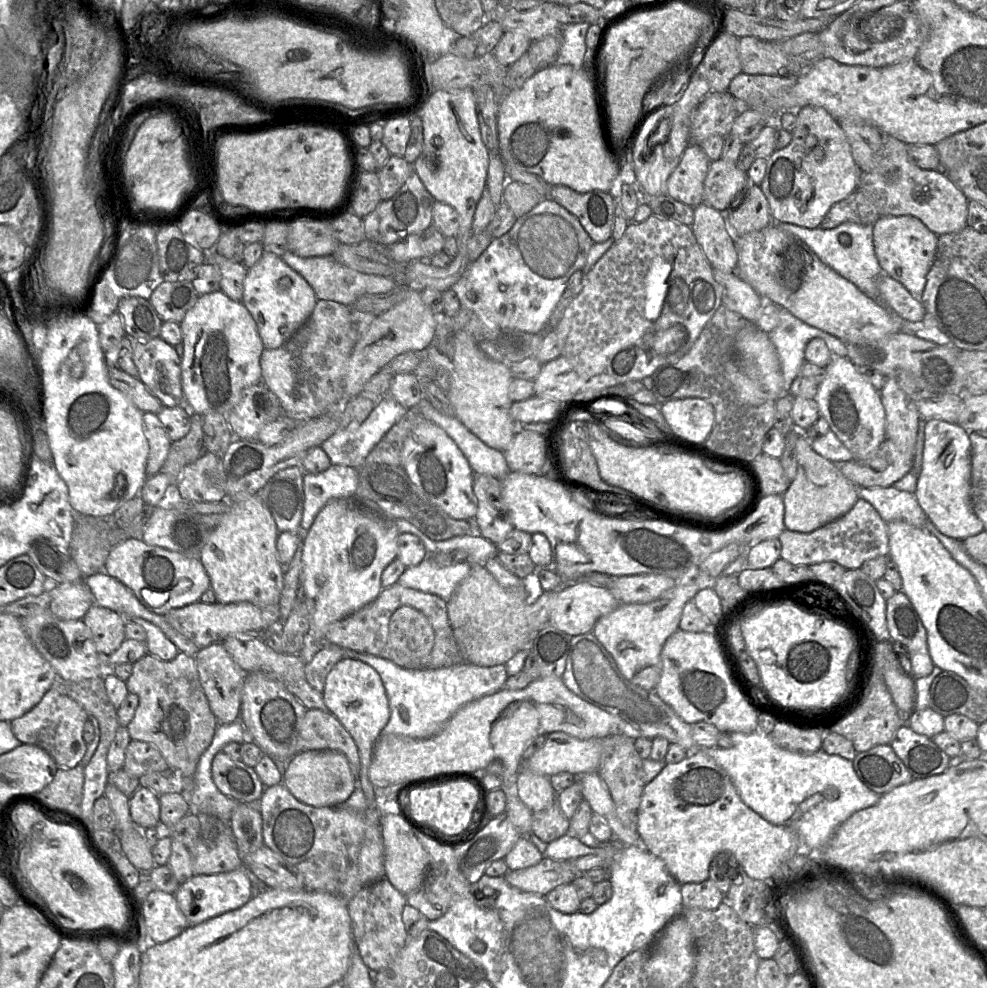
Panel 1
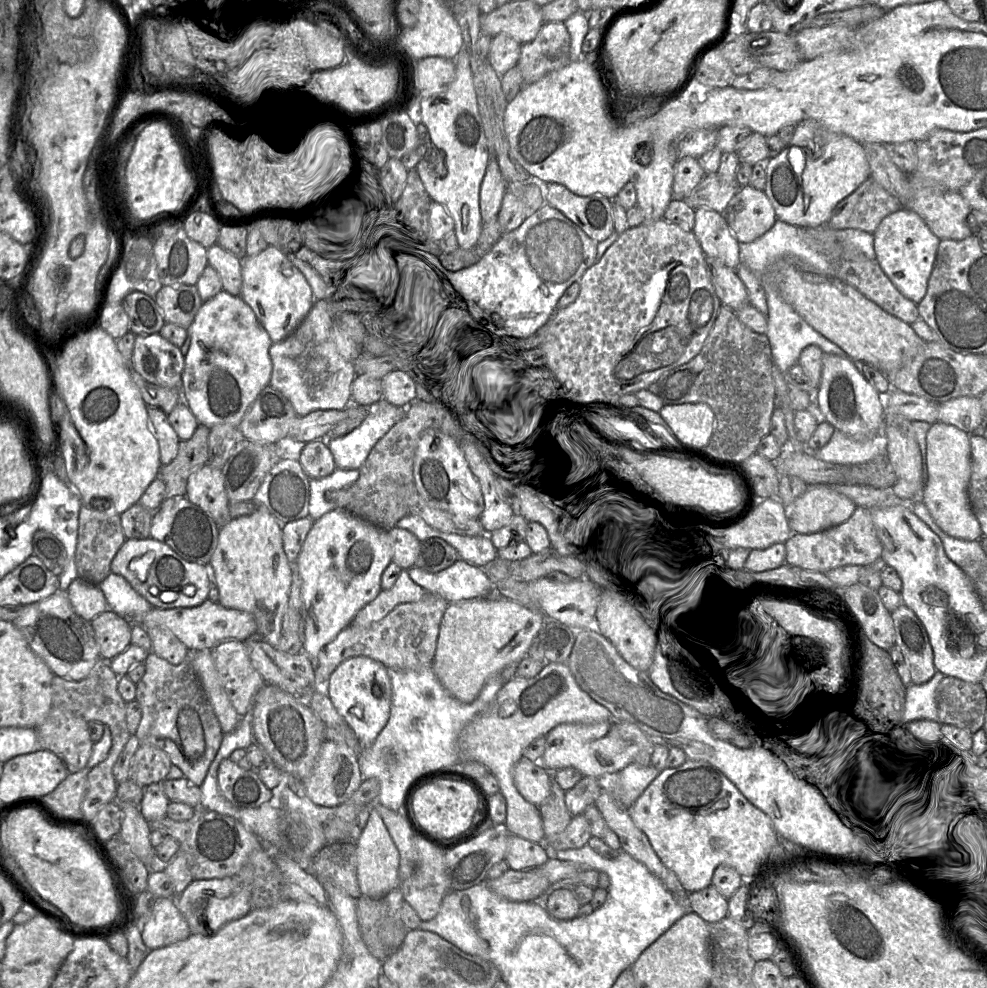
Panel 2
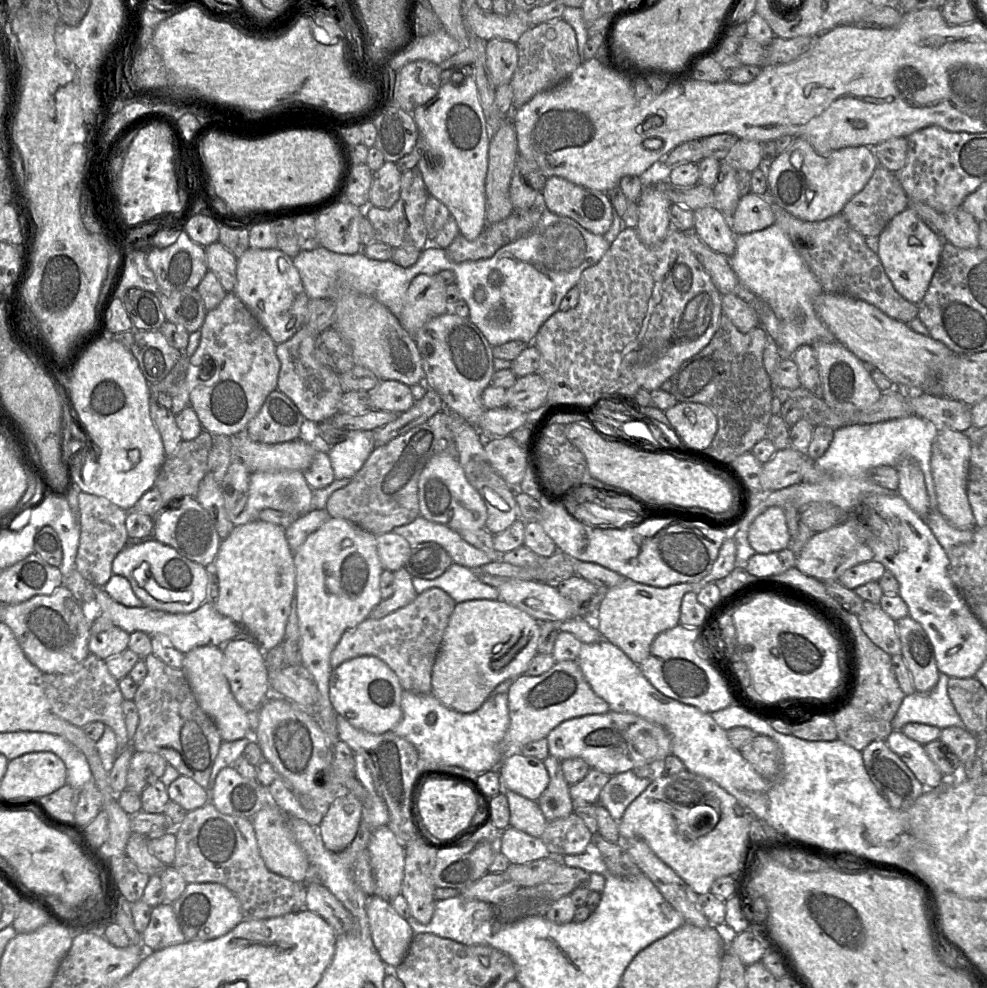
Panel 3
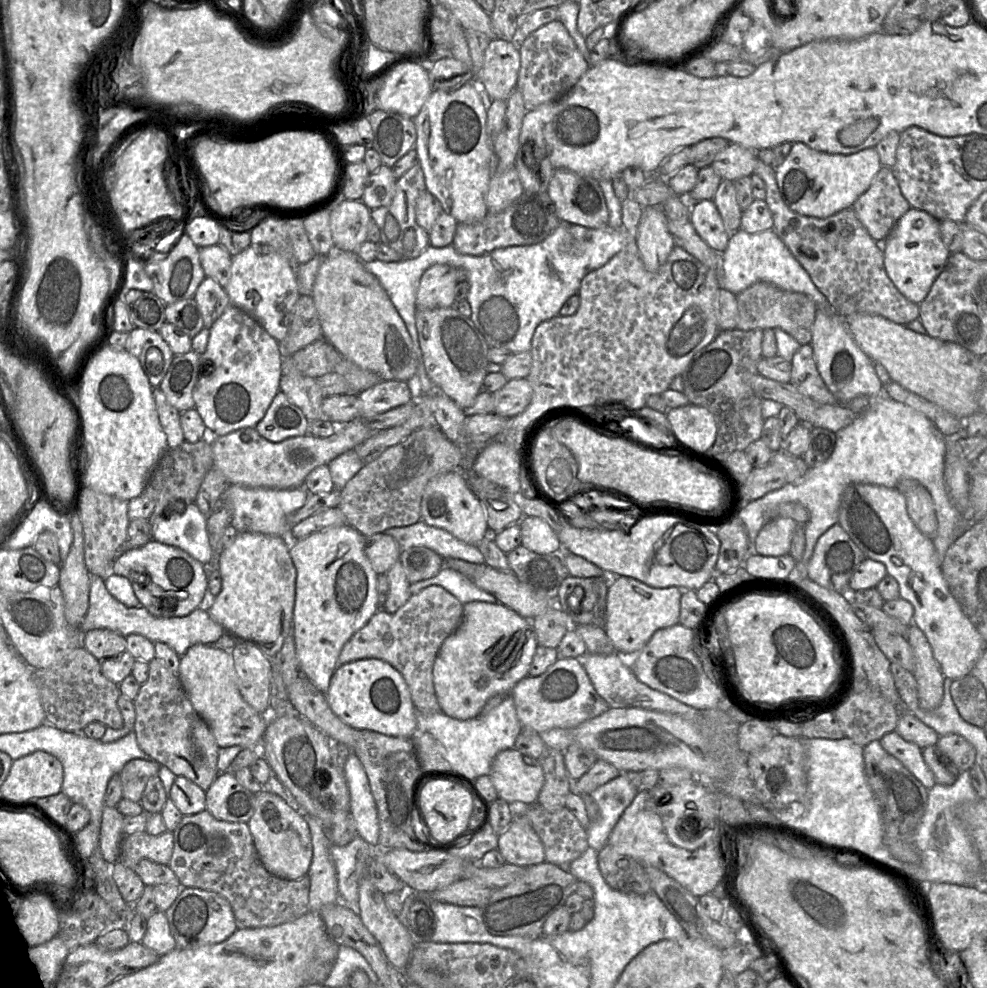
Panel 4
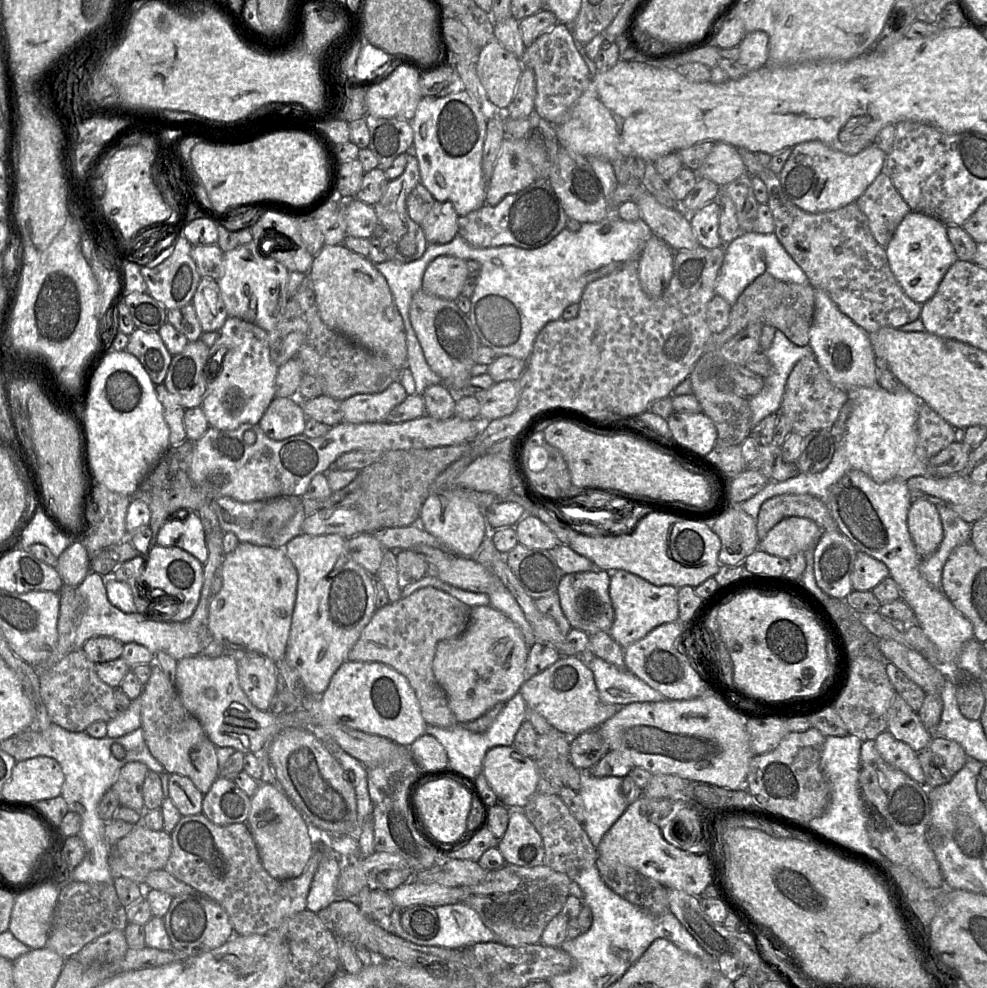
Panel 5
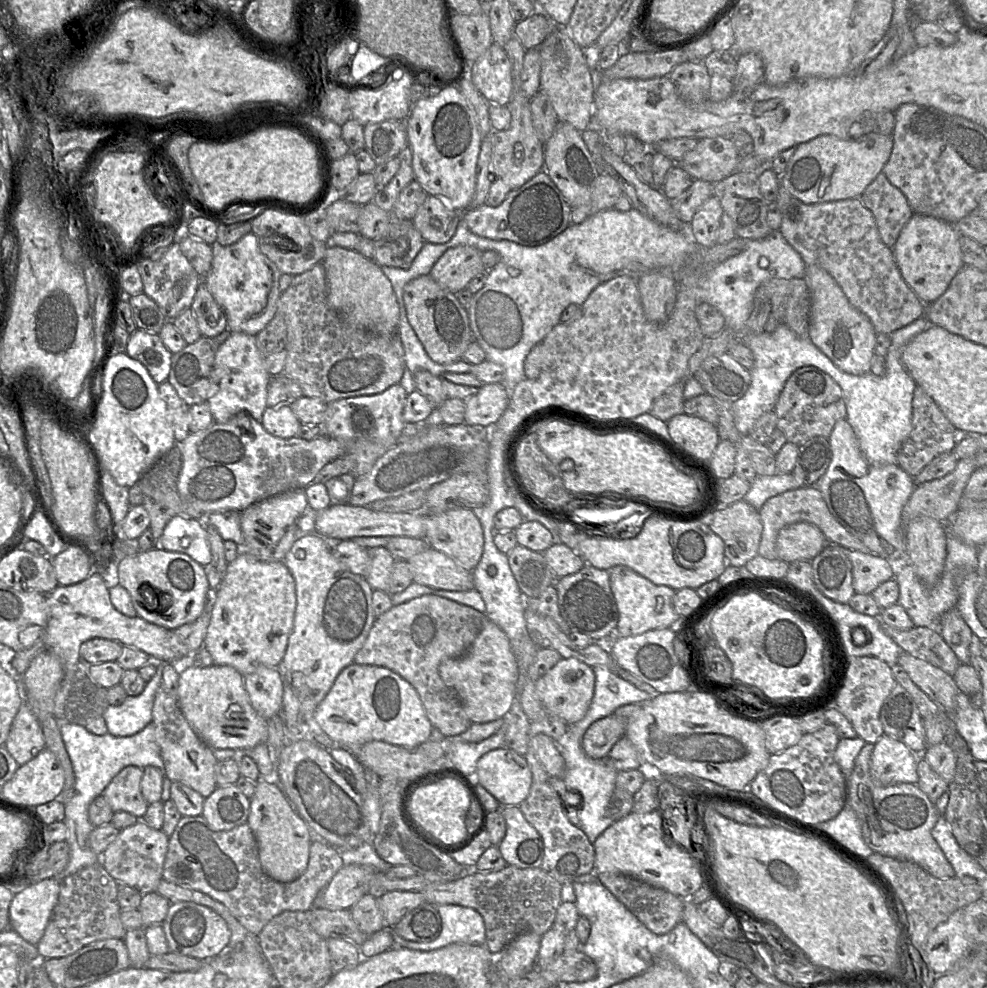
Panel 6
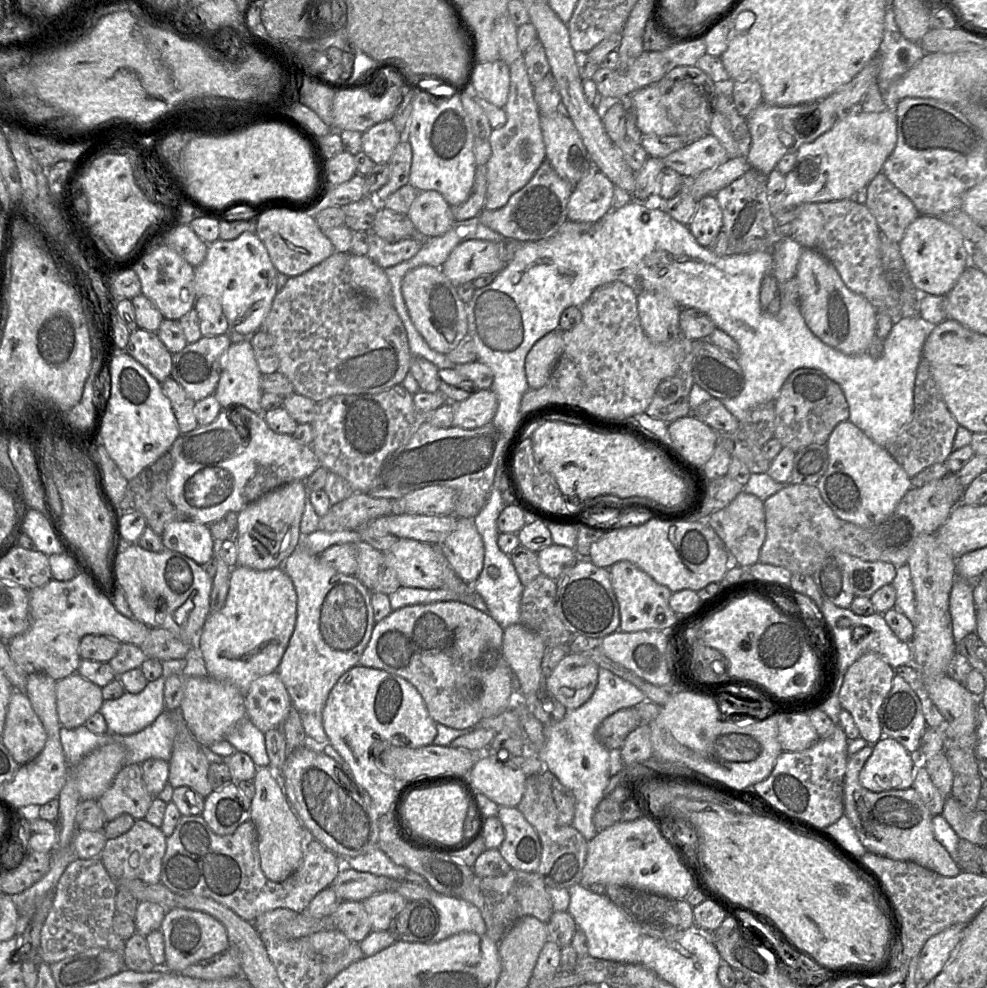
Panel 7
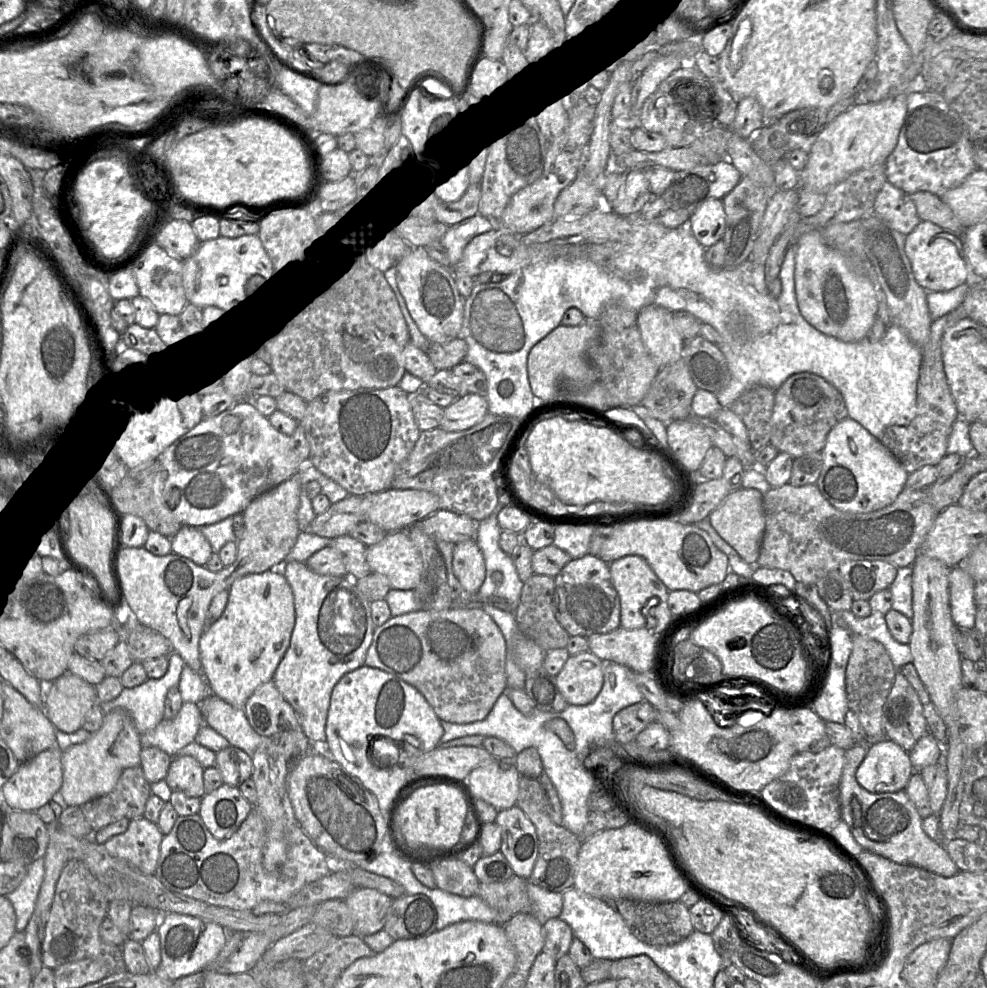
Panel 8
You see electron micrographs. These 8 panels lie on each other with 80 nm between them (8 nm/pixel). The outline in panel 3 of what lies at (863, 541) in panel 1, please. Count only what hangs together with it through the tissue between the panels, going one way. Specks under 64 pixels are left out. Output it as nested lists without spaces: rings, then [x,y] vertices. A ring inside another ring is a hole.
[[[853,519],[823,532],[815,533],[800,551],[795,567],[807,576],[820,581],[838,581],[849,568],[874,559],[874,553],[854,530]]]

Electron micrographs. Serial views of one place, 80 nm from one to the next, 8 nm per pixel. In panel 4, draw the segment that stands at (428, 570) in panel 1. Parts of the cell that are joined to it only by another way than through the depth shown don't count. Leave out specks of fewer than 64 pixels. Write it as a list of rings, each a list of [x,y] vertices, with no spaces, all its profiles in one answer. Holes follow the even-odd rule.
[[[442,567],[439,573],[432,578],[410,584],[409,589],[413,595],[432,585],[441,586],[463,605],[473,601],[492,604],[497,601],[492,594],[478,588],[472,579],[446,567]]]

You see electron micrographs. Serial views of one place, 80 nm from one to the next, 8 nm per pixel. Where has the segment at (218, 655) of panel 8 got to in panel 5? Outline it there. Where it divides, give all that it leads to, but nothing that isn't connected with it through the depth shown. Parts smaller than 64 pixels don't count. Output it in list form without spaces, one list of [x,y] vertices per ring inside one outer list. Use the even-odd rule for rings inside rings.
[[[239,543],[233,552],[224,556],[221,564],[222,587],[209,604],[207,627],[211,639],[223,649],[223,655],[235,660],[248,652],[256,652],[273,662],[285,657],[292,614],[297,594],[297,571],[284,548]]]

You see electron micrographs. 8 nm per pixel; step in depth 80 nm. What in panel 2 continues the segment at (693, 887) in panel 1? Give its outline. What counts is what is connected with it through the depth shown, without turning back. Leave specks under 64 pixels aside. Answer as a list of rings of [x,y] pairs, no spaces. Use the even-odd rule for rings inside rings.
[[[712,885],[689,893],[688,908],[708,924],[728,917],[728,899],[723,897]]]

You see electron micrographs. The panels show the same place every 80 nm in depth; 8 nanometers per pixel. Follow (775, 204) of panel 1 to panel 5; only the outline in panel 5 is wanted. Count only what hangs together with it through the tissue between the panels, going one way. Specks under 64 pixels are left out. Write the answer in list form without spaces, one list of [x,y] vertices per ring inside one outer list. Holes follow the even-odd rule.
[[[819,140],[795,145],[779,179],[786,197],[809,213],[835,210],[855,202],[882,172],[887,154],[875,143],[854,155],[845,154]]]

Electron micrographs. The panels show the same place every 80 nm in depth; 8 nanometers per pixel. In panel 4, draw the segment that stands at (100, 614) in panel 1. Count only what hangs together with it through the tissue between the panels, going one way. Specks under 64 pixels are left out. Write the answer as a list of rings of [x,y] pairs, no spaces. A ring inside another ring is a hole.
[[[94,629],[83,634],[82,647],[97,660],[116,657],[126,650],[126,639],[108,629]]]

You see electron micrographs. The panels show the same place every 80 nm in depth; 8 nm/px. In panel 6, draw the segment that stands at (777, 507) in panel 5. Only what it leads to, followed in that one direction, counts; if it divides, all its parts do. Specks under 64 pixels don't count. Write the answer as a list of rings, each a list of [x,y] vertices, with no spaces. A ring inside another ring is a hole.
[[[803,486],[795,490],[789,490],[782,494],[769,498],[759,510],[762,523],[762,534],[758,548],[758,554],[768,560],[776,560],[776,540],[781,529],[795,523],[806,522],[817,528],[825,536],[828,544],[837,544],[845,549],[871,553],[853,535],[851,535],[831,514],[820,491],[815,486]]]

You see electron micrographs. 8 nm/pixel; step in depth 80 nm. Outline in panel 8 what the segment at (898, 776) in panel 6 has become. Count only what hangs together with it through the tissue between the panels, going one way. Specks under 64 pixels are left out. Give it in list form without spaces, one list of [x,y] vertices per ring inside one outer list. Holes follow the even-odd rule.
[[[885,738],[867,747],[867,754],[855,777],[862,788],[880,794],[904,790],[913,773],[908,752]]]

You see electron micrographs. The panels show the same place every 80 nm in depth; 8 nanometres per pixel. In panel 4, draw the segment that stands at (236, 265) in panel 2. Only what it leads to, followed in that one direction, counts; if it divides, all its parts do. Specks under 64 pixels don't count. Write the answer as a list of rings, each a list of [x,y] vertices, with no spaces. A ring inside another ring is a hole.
[[[221,245],[199,248],[199,259],[206,277],[215,279],[225,288],[231,276],[232,256]]]

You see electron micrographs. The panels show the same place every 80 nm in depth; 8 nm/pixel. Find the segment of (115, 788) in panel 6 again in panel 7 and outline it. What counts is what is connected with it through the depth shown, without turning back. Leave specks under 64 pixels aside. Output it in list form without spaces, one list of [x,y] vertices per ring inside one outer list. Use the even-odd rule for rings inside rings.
[[[130,764],[123,766],[97,802],[107,822],[121,814],[138,820],[144,819],[153,798],[143,782],[141,765]]]

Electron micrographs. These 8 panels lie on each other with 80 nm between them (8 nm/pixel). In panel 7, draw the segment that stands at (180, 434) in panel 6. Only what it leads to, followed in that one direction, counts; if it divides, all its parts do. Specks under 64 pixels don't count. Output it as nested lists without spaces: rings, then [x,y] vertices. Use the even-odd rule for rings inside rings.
[[[168,377],[161,386],[163,393],[171,403],[180,434],[188,433],[197,428],[198,422],[193,411],[196,402],[172,377]]]

